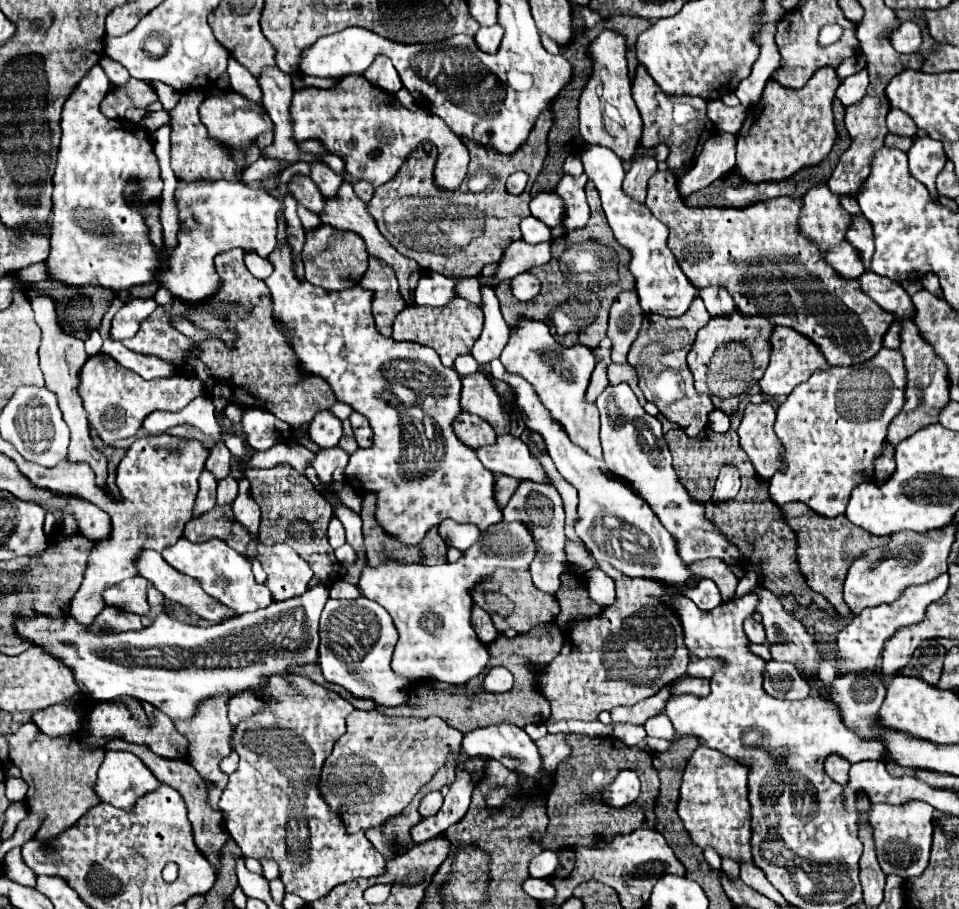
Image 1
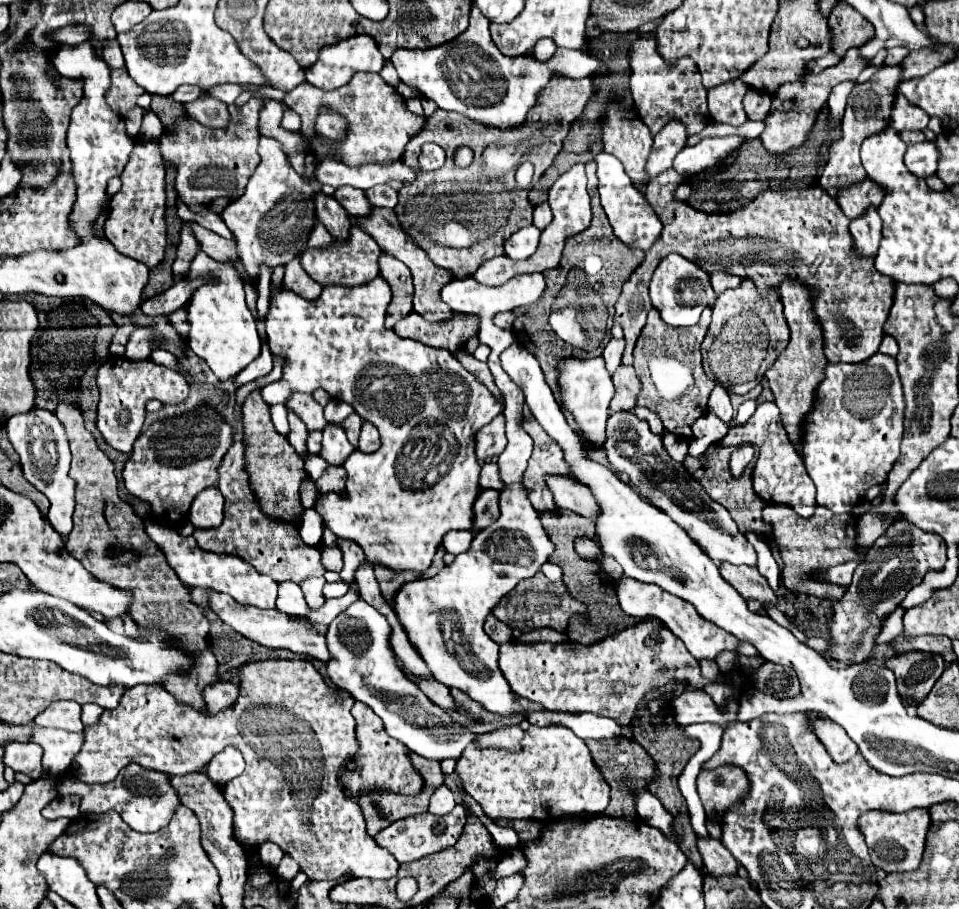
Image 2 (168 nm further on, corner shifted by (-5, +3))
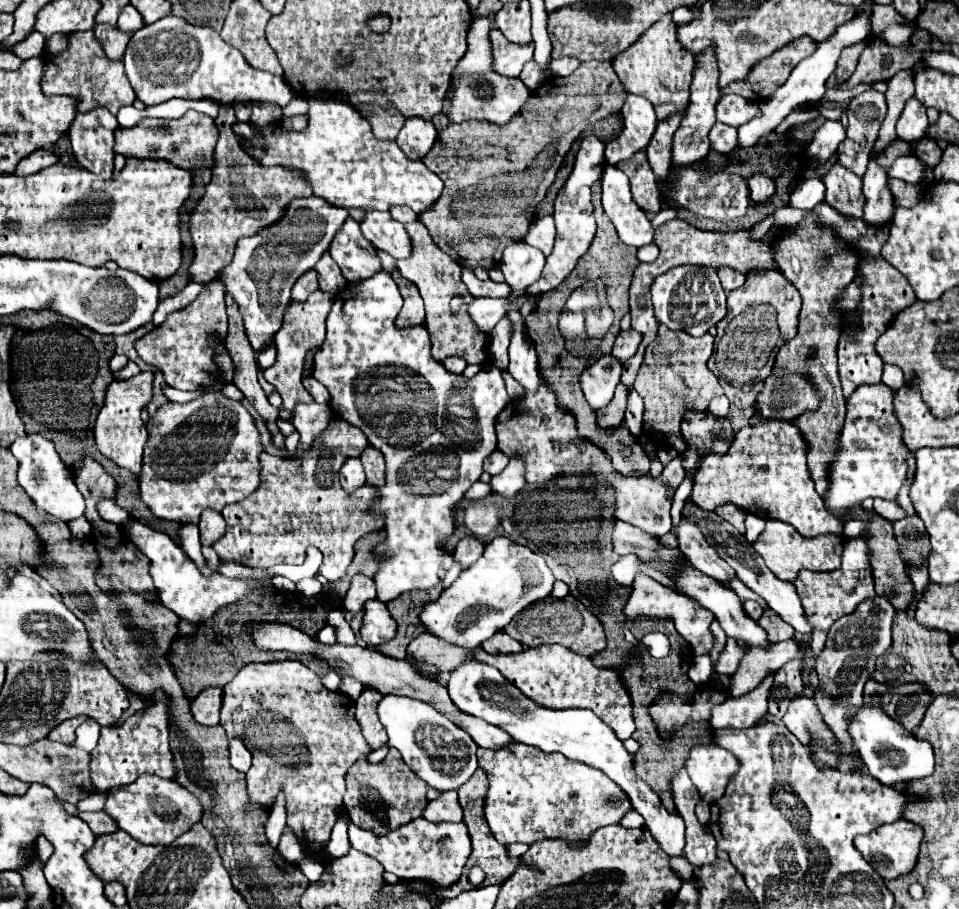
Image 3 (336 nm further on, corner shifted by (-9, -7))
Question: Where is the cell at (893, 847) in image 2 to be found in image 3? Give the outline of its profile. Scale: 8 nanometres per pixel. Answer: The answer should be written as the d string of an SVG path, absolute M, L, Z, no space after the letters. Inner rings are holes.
M899 819L895 823L889 825L881 825L875 831L871 831L869 835L859 835L855 837L853 845L863 853L863 857L867 859L867 863L871 863L871 867L885 879L895 879L899 875L905 875L907 871L911 871L911 867L917 863L917 855L919 855L919 843L923 839L923 827L909 823L905 819Z

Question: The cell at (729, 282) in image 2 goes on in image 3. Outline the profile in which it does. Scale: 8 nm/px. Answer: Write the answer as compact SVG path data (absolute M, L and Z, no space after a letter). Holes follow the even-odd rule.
M719 267L719 279L721 279L721 285L727 293L745 283L745 275L737 269L731 269L731 267Z

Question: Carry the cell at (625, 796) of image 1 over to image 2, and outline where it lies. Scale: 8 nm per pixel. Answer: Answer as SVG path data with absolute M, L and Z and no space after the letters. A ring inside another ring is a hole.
M565 725L531 727L519 753L467 745L455 771L463 789L493 821L497 817L557 821L563 815L603 813L611 799L611 787L595 767L585 741Z

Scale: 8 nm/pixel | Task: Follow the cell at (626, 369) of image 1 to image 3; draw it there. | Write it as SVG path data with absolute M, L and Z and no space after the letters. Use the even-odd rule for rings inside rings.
M619 383L615 389L613 399L609 401L609 405L605 405L603 409L597 411L597 425L601 429L615 429L623 425L623 413L625 413L625 405L627 405L627 389Z

